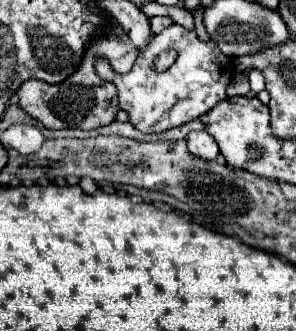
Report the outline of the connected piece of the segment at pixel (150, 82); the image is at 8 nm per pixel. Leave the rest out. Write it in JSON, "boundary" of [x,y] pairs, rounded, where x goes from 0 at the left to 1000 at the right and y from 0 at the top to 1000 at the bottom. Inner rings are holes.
{"boundary":[[[588,69],[514,112],[514,130],[466,166],[466,184],[439,221],[405,227],[378,215],[365,184],[351,184],[345,172],[324,172],[318,208],[331,233],[392,257],[405,329],[439,341],[439,366],[486,402],[534,402],[635,372],[703,341],[730,311],[757,305],[764,263],[784,245],[791,184],[784,172],[743,160],[723,124],[676,124],[655,88],[642,94]],[[574,148],[601,160],[588,196],[574,196],[561,215],[527,215],[527,172]]]}

